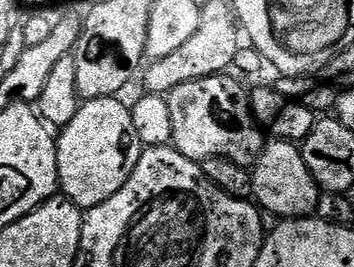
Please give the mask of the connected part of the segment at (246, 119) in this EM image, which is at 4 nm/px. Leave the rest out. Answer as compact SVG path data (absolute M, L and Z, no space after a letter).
M222 73L202 80L190 80L190 84L182 84L167 95L166 101L173 125L171 145L178 152L182 152L182 156L192 158L198 163L203 163L206 158L225 158L239 166L251 167L263 152L266 138L256 119L252 117L249 91L244 91L234 79L228 77L232 76Z

